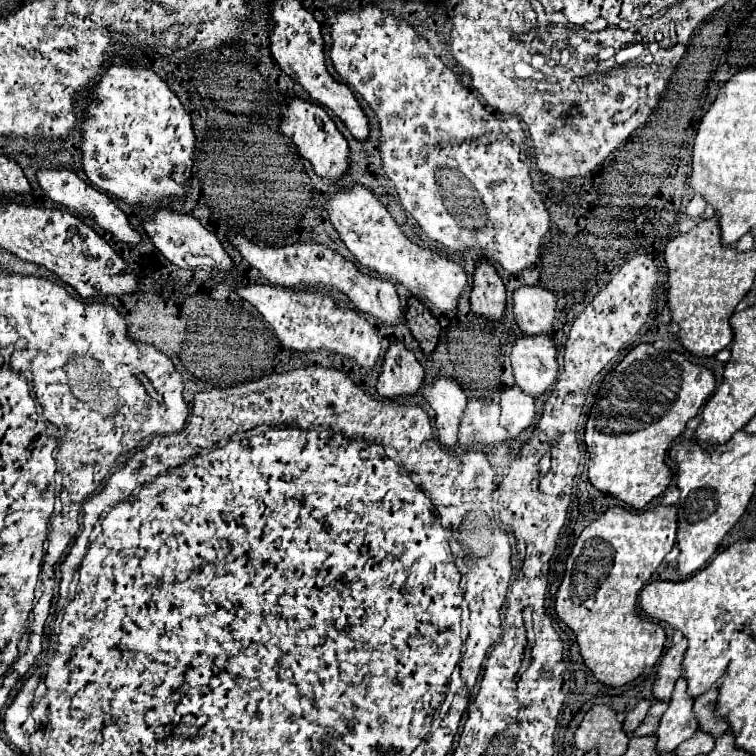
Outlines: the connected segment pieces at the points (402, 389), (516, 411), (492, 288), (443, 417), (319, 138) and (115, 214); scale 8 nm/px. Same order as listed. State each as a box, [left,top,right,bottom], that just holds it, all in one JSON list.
[[378,342,424,400],[500,386,536,438],[470,260,506,320],[422,376,468,450],[280,100,350,180],[38,170,142,246]]

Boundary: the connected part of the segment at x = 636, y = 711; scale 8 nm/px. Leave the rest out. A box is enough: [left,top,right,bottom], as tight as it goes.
[624,698,650,732]

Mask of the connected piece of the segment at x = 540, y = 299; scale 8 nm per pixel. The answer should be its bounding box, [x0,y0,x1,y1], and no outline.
[514,286,556,334]

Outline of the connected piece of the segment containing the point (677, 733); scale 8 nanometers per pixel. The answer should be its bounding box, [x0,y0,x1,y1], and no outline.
[658,678,698,752]

